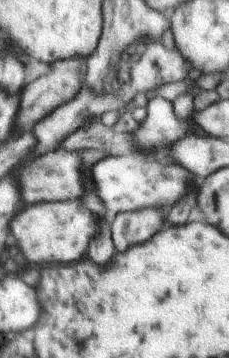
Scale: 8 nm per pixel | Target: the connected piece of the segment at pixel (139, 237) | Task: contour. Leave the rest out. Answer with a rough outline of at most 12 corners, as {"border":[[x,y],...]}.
{"border":[[160,207],[112,216],[116,250],[154,237],[167,220]]}

